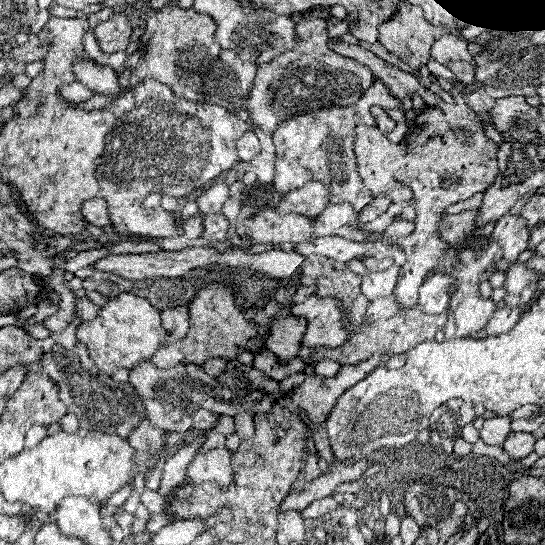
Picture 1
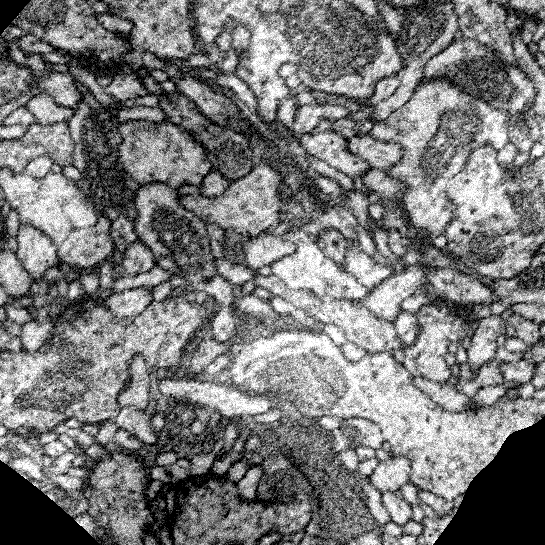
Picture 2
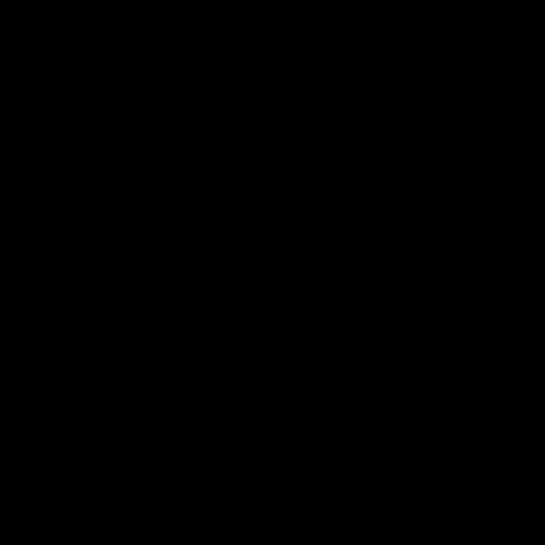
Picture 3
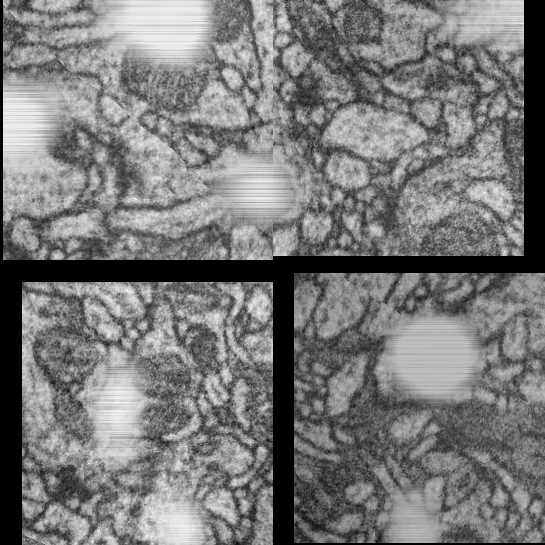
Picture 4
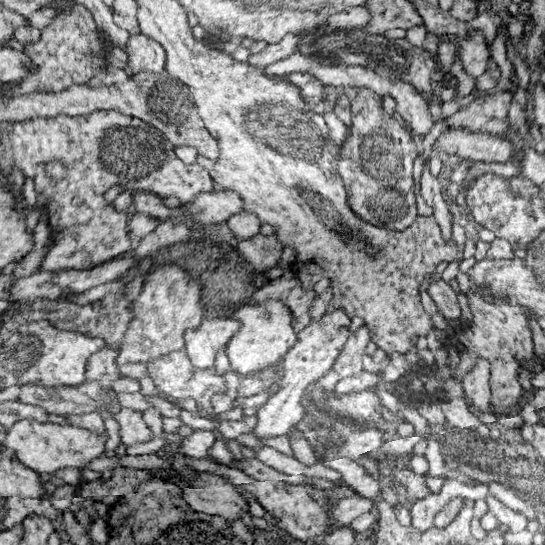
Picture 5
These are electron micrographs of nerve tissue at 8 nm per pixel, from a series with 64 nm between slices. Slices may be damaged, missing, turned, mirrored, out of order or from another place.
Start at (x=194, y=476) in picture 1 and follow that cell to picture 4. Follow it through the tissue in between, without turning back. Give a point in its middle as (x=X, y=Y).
(x=460, y=123)

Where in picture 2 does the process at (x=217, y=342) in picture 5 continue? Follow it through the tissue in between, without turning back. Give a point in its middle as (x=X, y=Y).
(x=263, y=251)

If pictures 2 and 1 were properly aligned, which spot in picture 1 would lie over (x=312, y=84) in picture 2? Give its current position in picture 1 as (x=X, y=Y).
(x=186, y=192)

